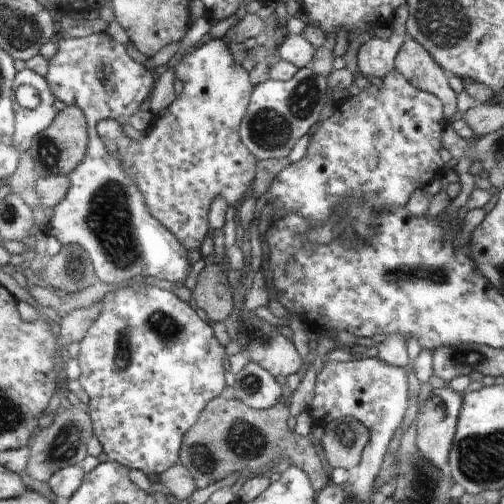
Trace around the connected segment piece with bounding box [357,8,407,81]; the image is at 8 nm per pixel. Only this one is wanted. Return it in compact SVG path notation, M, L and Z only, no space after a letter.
M402 8L402 12L398 12L396 20L393 20L393 33L388 40L372 37L360 46L357 65L361 74L379 81L395 69L394 60L404 44L407 33L404 18L406 8Z

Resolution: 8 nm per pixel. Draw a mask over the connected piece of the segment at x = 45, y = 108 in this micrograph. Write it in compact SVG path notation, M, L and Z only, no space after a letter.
M30 69L18 71L14 88L20 88L22 84L34 86L38 90L40 104L34 110L26 110L16 101L14 103L17 116L17 134L13 136L13 140L20 154L30 148L32 139L36 134L54 122L57 113L56 108L54 108L56 100L54 92L43 76Z

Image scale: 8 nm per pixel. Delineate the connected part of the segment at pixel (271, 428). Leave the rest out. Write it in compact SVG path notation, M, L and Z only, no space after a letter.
M216 396L210 401L210 408L202 412L202 420L194 424L194 432L186 436L186 446L182 448L182 460L180 463L189 469L190 474L196 481L198 489L206 488L214 482L240 473L240 476L247 474L248 478L256 475L269 474L275 470L276 464L282 459L287 460L290 467L302 469L313 483L313 488L319 493L329 484L329 469L324 463L324 458L317 443L312 436L302 436L290 429L290 400L277 404L276 407L268 410L254 410L242 401L238 396L225 398Z

